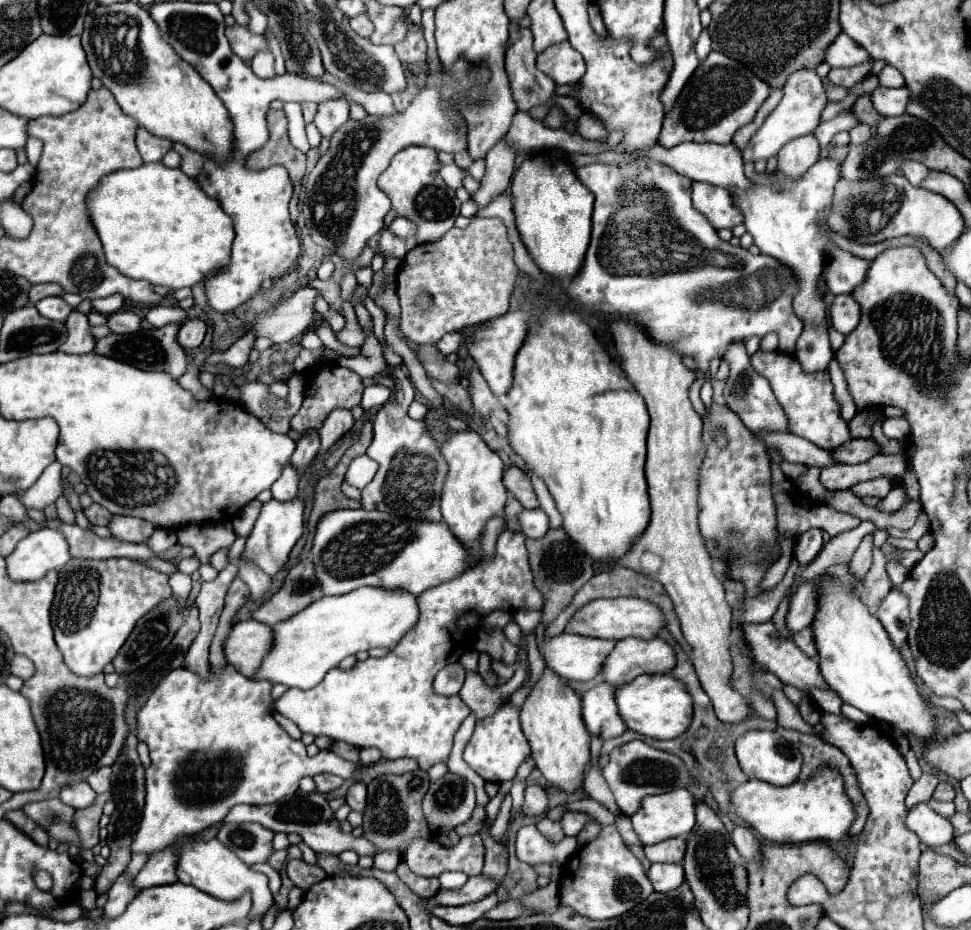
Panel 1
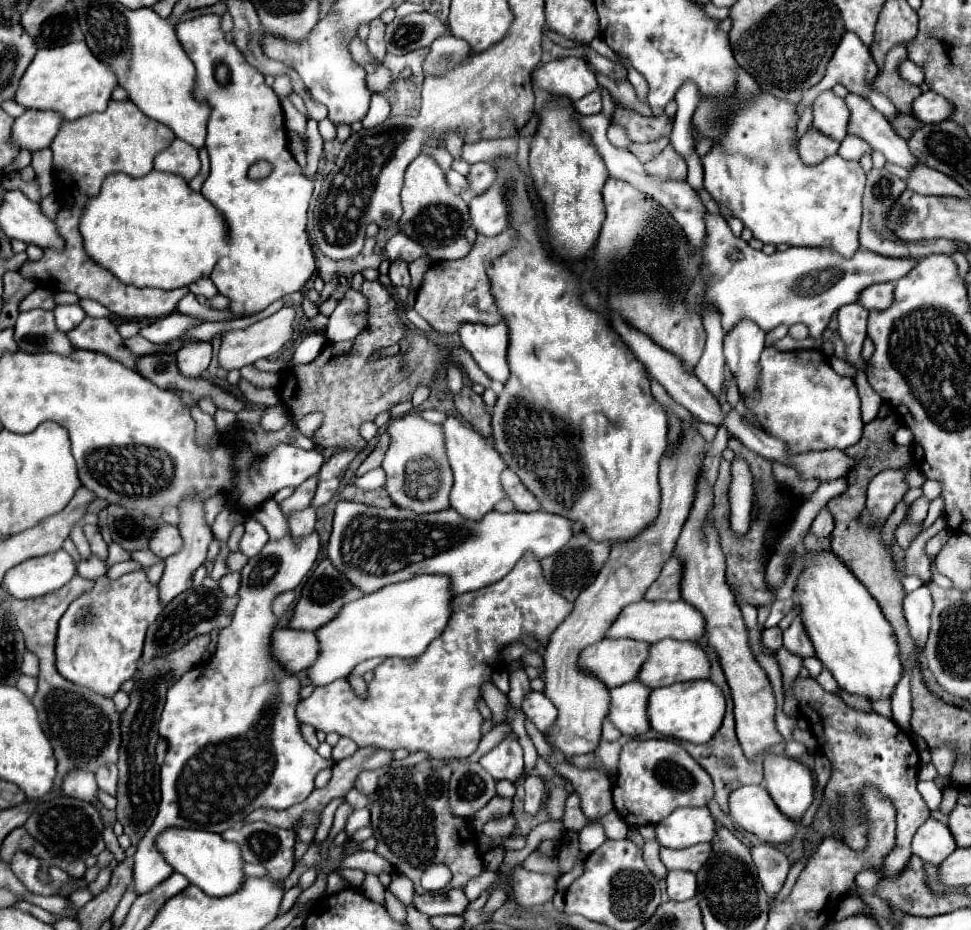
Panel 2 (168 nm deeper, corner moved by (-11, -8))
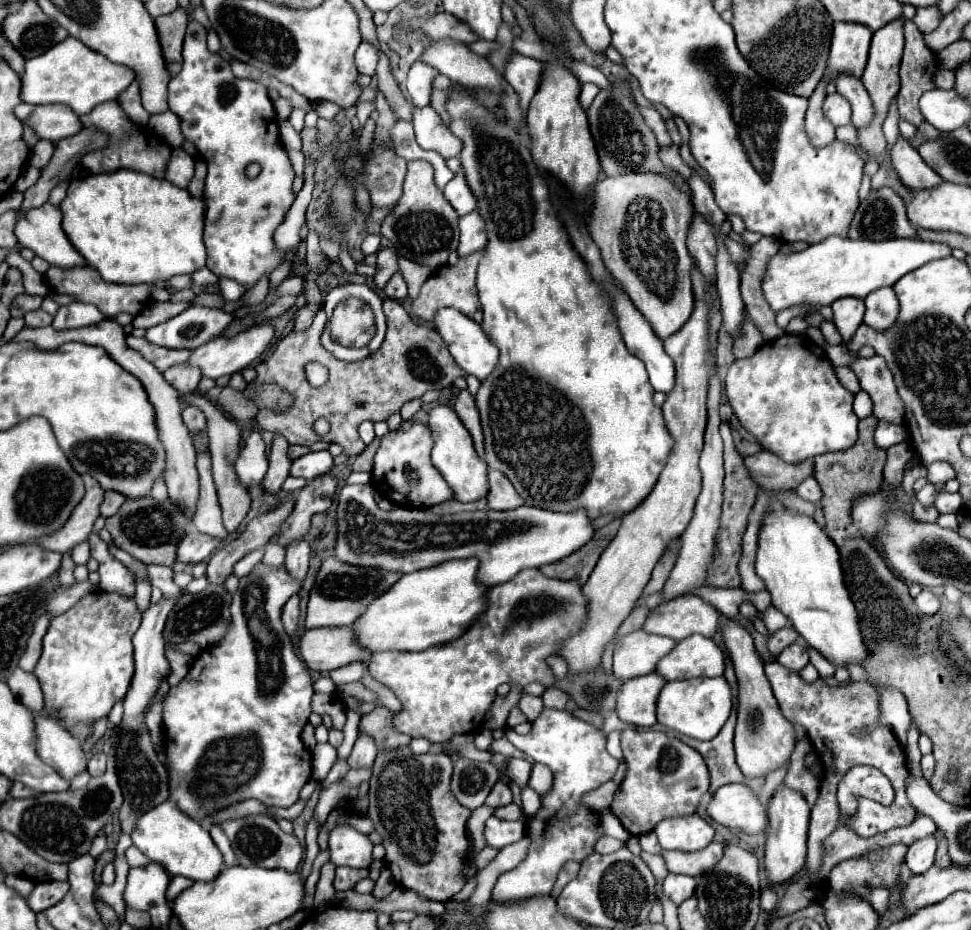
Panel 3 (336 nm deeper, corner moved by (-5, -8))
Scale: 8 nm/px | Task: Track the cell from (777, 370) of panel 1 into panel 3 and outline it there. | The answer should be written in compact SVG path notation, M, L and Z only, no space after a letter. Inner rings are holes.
M786 333L778 337L778 341L764 343L752 357L734 361L726 375L726 395L742 427L750 431L766 451L782 457L786 463L842 451L858 439L858 417L852 411L854 395L836 379L826 351L806 335Z

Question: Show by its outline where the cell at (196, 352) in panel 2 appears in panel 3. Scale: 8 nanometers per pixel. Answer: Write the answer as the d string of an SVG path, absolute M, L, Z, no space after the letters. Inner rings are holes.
M178 363L164 371L164 379L178 391L178 393L192 393L198 387L202 373L196 365L190 363Z

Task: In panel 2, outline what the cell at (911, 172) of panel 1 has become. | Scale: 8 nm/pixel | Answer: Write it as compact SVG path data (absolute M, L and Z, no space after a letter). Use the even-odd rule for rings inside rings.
M848 93L844 101L850 109L848 133L868 141L872 149L880 151L890 163L906 169L912 169L916 165L916 157L910 153L908 143L894 133L890 121L880 111L876 111L868 99Z

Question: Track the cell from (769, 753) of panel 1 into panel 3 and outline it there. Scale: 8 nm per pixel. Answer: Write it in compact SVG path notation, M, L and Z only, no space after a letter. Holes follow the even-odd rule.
M784 783L774 791L768 801L768 841L766 841L766 877L768 883L784 883L790 881L806 861L806 831L810 821L810 805L800 791L786 787Z

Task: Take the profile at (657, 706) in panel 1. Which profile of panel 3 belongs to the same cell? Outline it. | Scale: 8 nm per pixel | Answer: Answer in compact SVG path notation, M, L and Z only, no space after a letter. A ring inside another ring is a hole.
M724 677L686 679L686 681L668 681L662 687L656 703L656 717L660 725L672 731L706 741L718 735L718 731L722 729L722 725L730 715L730 709L732 709L732 693Z

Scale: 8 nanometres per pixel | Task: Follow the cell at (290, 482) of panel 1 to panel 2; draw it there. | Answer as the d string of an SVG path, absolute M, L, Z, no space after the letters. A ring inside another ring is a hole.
M312 507L292 513L290 515L290 535L292 539L302 539L308 533L314 533L314 525L316 525L316 511Z

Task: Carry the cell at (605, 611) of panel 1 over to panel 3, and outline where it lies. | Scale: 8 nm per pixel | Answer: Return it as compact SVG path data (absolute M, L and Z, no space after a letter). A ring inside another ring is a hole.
M684 595L652 609L642 625L642 631L664 635L674 641L696 633L712 637L718 631L718 611L700 597Z

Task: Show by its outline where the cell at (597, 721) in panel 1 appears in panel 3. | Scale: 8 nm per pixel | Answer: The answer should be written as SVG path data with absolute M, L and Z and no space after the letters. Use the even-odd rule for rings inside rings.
M656 673L624 681L616 699L616 713L620 721L634 727L652 727L656 723L656 697L662 687L664 681Z

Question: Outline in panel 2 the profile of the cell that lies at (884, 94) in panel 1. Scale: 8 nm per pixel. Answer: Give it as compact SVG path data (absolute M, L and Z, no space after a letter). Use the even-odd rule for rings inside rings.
M926 91L912 103L912 113L922 123L940 123L940 121L948 121L952 117L954 105L946 97L940 97L934 91ZM928 119L934 119L934 121L928 121Z

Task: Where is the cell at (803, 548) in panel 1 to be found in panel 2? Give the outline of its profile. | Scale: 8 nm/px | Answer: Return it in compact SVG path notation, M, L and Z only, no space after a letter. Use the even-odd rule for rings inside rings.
M822 507L820 513L816 515L816 519L814 519L814 523L812 523L812 529L814 529L814 533L818 535L818 539L830 537L830 533L832 533L832 529L834 529L834 519L832 519L832 515L830 515L830 511L828 511L826 507Z

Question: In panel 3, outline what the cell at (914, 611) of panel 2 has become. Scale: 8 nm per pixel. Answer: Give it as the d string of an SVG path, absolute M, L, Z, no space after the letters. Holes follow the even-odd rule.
M922 589L920 595L914 599L914 603L916 603L920 615L934 615L940 607L940 599L930 589Z

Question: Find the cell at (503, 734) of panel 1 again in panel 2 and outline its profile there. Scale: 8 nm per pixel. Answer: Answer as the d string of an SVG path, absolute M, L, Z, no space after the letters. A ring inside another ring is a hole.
M514 733L508 735L498 747L494 747L486 755L482 755L480 763L488 773L492 773L492 777L496 781L508 779L514 783L518 779L518 775L524 771L522 747L520 747L516 735Z

